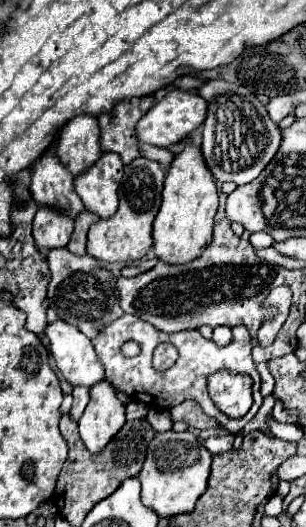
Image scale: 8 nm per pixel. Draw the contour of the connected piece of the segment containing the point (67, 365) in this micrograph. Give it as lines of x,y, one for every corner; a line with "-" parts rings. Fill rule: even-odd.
56,320
46,326
46,336
50,338
50,352
56,366
72,386
92,386
104,380
102,364
94,352
94,346
86,334
76,326

